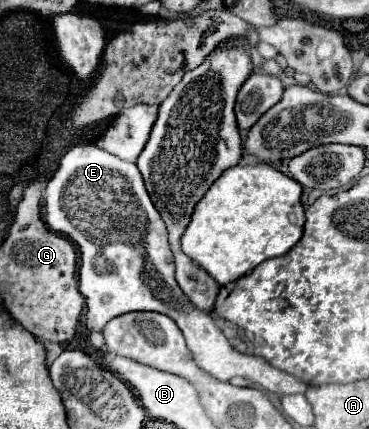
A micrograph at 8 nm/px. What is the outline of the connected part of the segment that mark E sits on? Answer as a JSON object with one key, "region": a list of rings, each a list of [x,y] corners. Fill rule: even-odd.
{"region":[[[76,144],[72,150],[68,150],[54,176],[48,180],[48,188],[44,194],[44,204],[46,204],[46,224],[50,230],[70,236],[82,252],[82,266],[80,266],[80,292],[86,298],[86,326],[90,332],[102,332],[108,320],[126,314],[126,312],[136,312],[136,310],[154,310],[170,316],[178,328],[182,330],[186,338],[186,346],[198,364],[200,370],[210,374],[212,378],[220,382],[228,382],[234,376],[248,378],[254,384],[266,386],[266,390],[284,396],[284,394],[304,394],[306,384],[286,372],[276,370],[274,366],[268,366],[262,358],[256,356],[246,356],[236,352],[222,330],[214,324],[214,318],[210,312],[198,310],[190,304],[186,294],[182,294],[180,286],[174,280],[174,260],[168,248],[168,238],[166,238],[166,226],[160,218],[160,214],[154,210],[154,204],[150,202],[150,196],[144,188],[142,176],[132,162],[124,162],[118,156],[94,146],[94,144]]]}

